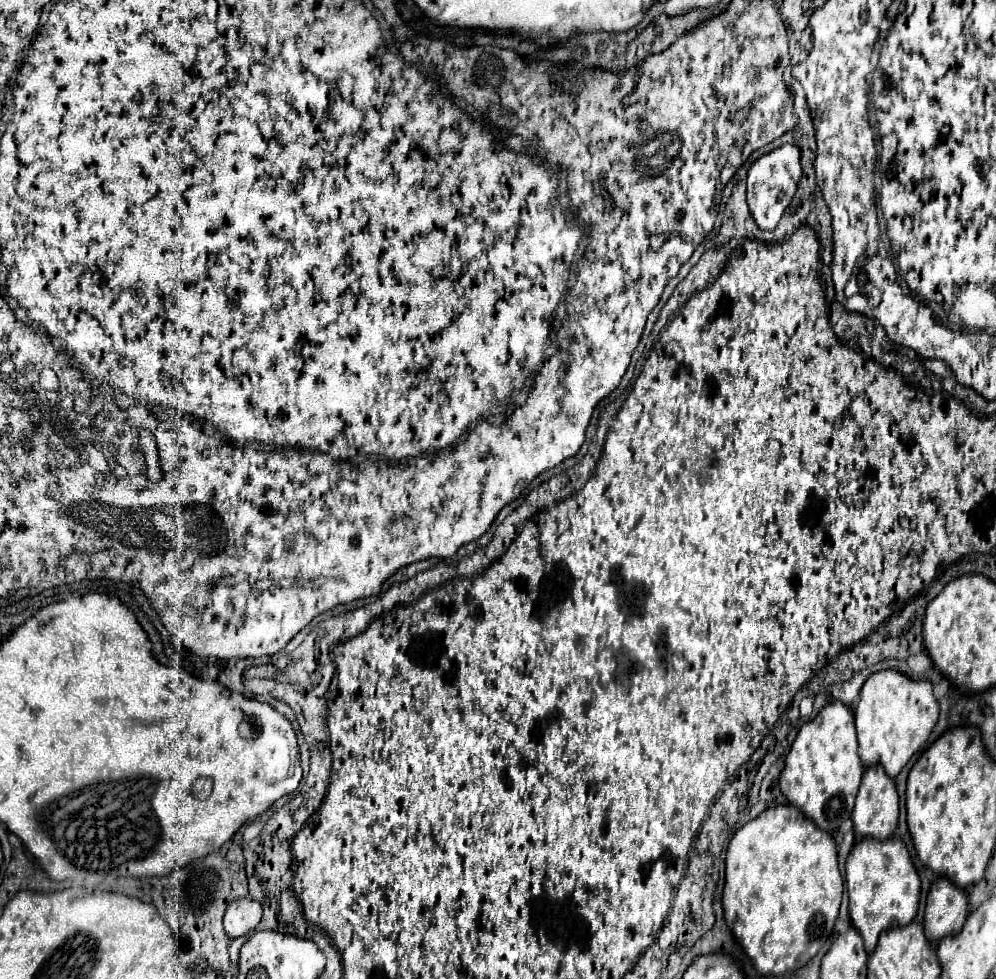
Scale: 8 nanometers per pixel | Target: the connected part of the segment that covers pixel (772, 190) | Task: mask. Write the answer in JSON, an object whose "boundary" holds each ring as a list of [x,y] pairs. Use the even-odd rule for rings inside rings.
{"boundary":[[[781,146],[765,156],[761,156],[747,172],[747,206],[761,230],[773,230],[775,224],[781,220],[785,208],[789,206],[797,182],[801,178],[801,164],[799,164],[799,148],[795,146]]]}

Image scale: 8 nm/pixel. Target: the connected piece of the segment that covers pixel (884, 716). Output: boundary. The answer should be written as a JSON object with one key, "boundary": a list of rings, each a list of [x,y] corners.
{"boundary":[[[883,670],[865,680],[853,712],[861,762],[865,766],[883,764],[885,772],[895,778],[911,756],[927,742],[939,716],[939,704],[933,696],[933,686],[929,680],[917,682],[899,670]]]}

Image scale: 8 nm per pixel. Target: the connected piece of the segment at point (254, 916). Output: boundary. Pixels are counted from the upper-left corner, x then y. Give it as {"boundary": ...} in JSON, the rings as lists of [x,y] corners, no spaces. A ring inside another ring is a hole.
{"boundary":[[[243,898],[243,900],[235,900],[235,904],[229,904],[225,910],[225,918],[223,918],[223,926],[229,938],[239,938],[249,934],[251,930],[255,930],[255,926],[261,920],[261,904],[251,900],[251,898]]]}

